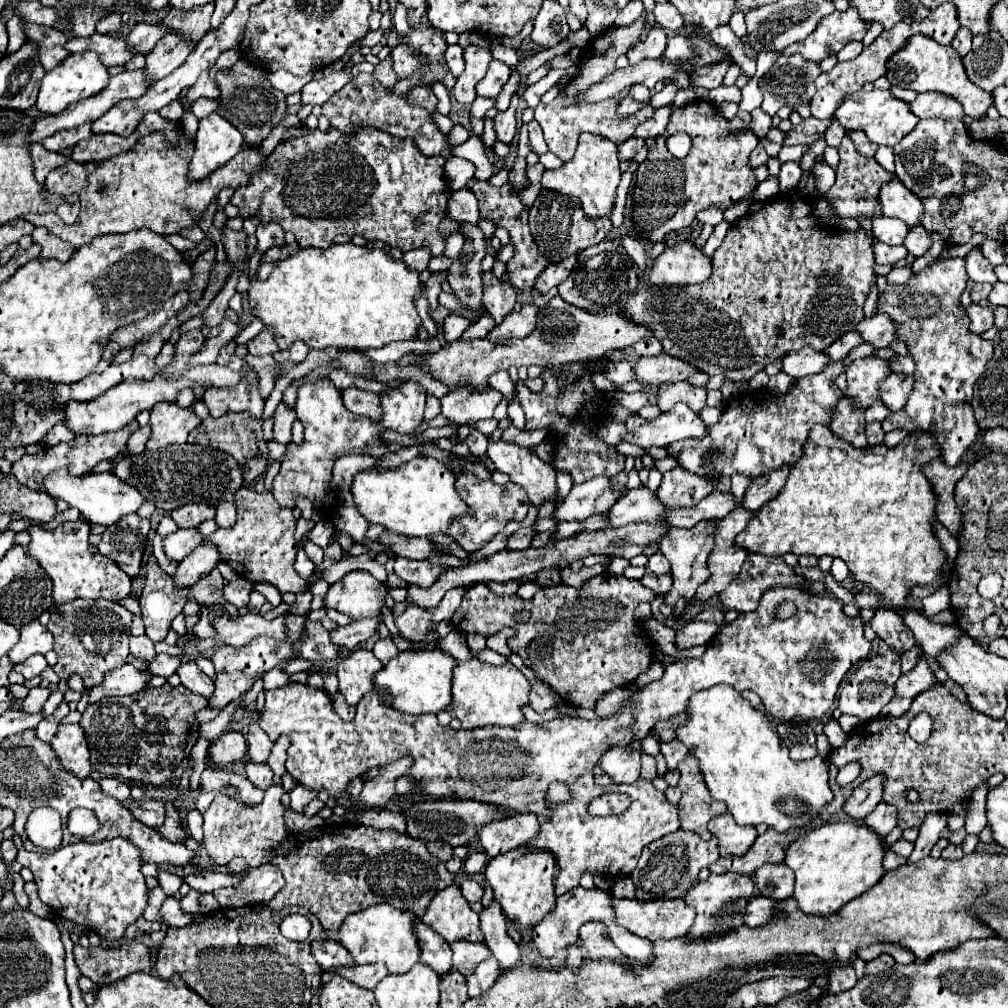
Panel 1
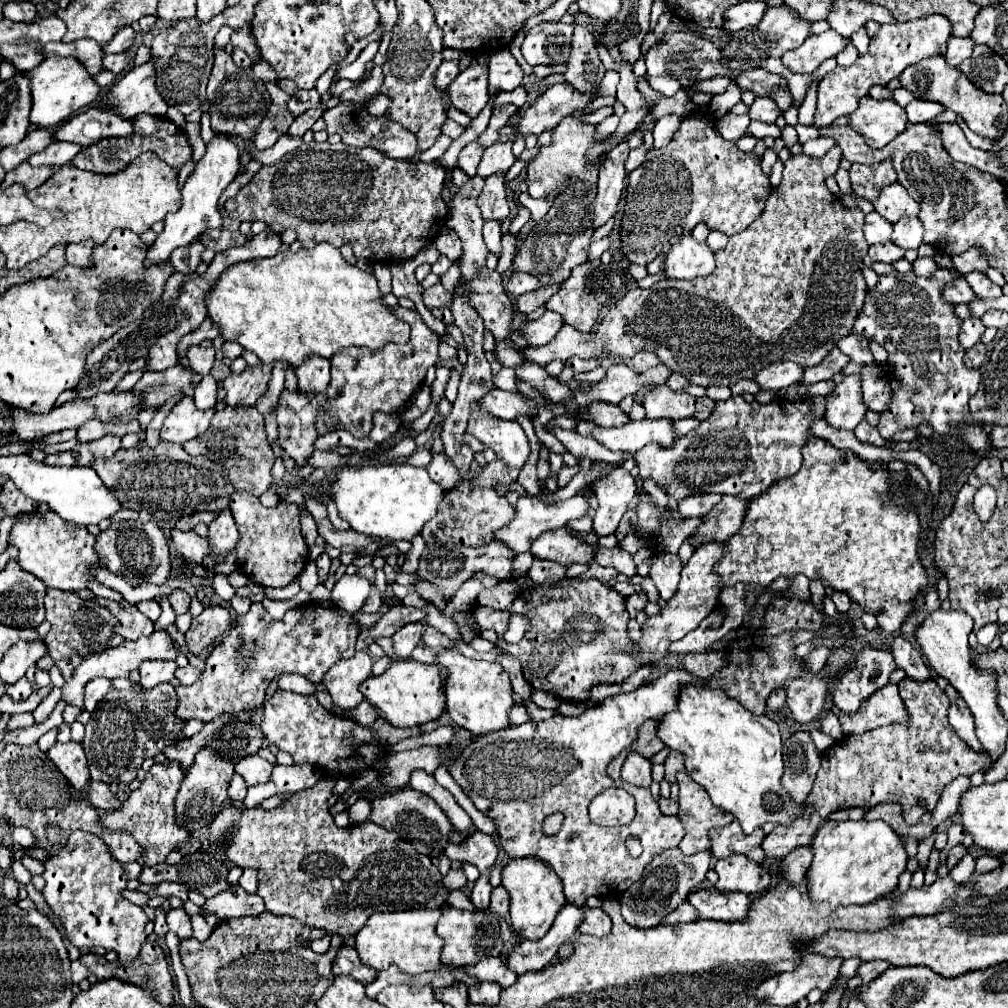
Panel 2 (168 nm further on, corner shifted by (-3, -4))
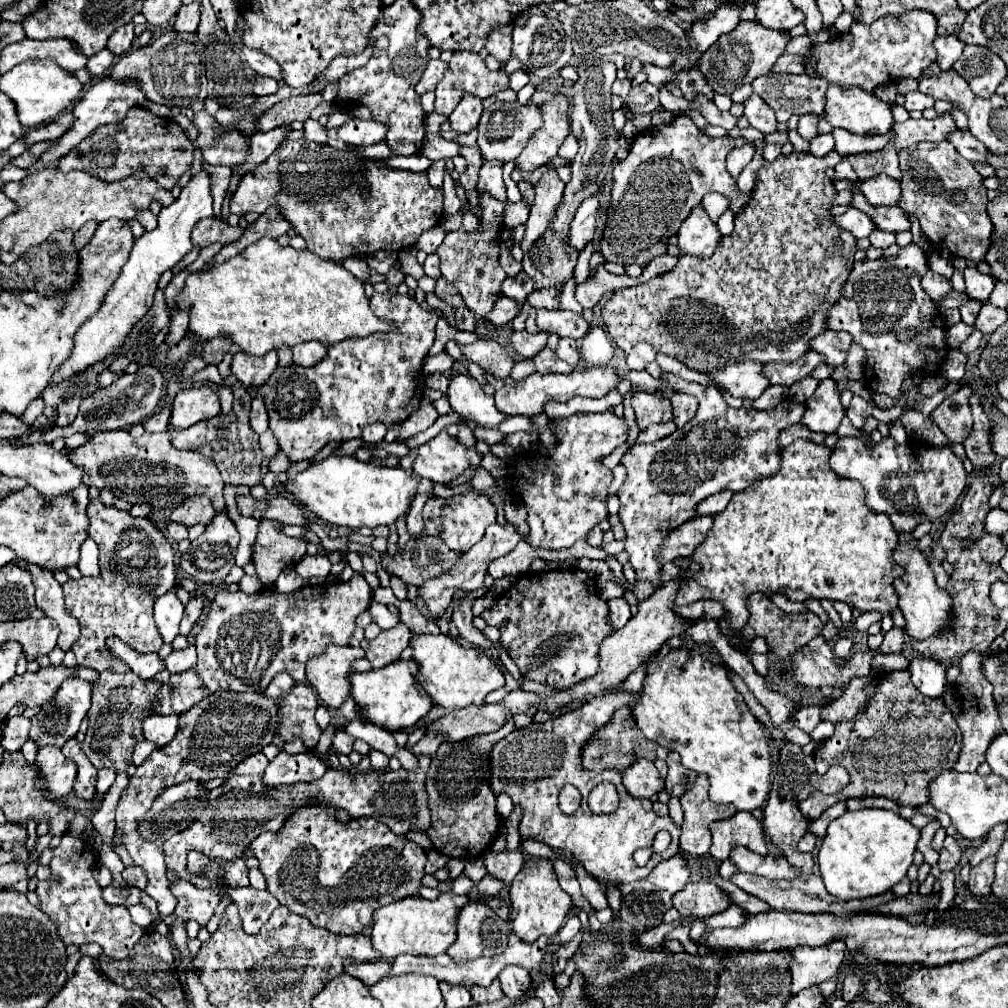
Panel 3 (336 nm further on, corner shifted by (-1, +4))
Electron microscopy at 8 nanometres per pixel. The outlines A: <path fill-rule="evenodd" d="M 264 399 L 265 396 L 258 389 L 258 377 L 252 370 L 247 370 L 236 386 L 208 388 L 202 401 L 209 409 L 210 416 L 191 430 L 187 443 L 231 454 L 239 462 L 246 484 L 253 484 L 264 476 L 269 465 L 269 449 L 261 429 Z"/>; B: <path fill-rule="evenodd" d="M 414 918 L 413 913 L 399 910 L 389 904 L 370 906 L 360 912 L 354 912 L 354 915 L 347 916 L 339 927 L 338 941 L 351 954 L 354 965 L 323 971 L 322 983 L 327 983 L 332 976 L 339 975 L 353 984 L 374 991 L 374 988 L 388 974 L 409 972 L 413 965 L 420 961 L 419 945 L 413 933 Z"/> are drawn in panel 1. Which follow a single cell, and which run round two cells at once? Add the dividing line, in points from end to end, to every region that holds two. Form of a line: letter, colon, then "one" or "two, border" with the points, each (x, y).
A: two, border (210, 414), (212, 417), (219, 417), (225, 412), (246, 411), (260, 420)
B: two, border (354, 964), (375, 963), (379, 961), (388, 973)

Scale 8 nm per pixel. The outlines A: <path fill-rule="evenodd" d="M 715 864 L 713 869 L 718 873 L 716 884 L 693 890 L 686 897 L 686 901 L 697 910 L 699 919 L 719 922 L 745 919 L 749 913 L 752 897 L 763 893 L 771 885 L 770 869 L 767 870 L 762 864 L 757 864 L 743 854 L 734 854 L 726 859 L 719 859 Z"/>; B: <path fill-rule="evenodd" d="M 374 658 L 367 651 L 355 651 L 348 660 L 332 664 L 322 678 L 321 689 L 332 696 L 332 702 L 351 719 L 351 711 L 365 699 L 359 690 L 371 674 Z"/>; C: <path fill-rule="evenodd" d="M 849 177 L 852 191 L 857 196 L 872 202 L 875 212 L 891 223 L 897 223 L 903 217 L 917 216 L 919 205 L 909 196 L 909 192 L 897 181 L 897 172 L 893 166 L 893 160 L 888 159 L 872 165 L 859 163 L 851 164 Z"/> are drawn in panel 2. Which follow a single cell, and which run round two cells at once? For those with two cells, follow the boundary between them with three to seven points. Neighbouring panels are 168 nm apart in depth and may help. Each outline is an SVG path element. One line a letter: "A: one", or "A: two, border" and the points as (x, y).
A: two, border (715, 885), (718, 890), (742, 891), (751, 897)
B: one
C: two, border (896, 181), (886, 185), (871, 201)

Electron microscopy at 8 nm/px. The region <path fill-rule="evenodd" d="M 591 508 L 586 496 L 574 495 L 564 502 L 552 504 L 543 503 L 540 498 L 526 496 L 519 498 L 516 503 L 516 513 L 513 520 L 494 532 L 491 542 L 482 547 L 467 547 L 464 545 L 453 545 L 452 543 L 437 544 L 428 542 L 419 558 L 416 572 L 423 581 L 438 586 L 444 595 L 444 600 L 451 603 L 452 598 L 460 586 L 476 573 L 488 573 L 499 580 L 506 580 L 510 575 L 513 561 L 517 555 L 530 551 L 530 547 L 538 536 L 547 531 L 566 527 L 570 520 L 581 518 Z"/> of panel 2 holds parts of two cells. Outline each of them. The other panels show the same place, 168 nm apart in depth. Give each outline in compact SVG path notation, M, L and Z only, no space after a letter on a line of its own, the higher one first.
M574 495L569 500L564 500L564 502L561 501L549 505L543 503L538 497L531 498L526 496L519 498L516 503L516 513L513 520L494 532L492 540L509 548L510 551L514 552L514 555L526 553L530 551L534 540L537 540L542 533L566 527L570 520L585 516L589 508L591 507L588 498L584 495Z
M493 540L482 547L476 548L453 545L452 543L439 545L428 542L420 555L416 572L423 581L426 580L426 582L438 586L444 595L444 600L451 603L460 586L476 573L488 573L488 575L499 578L499 580L506 580L510 575L511 566L516 557L517 555L514 555L514 552L510 551L509 548Z

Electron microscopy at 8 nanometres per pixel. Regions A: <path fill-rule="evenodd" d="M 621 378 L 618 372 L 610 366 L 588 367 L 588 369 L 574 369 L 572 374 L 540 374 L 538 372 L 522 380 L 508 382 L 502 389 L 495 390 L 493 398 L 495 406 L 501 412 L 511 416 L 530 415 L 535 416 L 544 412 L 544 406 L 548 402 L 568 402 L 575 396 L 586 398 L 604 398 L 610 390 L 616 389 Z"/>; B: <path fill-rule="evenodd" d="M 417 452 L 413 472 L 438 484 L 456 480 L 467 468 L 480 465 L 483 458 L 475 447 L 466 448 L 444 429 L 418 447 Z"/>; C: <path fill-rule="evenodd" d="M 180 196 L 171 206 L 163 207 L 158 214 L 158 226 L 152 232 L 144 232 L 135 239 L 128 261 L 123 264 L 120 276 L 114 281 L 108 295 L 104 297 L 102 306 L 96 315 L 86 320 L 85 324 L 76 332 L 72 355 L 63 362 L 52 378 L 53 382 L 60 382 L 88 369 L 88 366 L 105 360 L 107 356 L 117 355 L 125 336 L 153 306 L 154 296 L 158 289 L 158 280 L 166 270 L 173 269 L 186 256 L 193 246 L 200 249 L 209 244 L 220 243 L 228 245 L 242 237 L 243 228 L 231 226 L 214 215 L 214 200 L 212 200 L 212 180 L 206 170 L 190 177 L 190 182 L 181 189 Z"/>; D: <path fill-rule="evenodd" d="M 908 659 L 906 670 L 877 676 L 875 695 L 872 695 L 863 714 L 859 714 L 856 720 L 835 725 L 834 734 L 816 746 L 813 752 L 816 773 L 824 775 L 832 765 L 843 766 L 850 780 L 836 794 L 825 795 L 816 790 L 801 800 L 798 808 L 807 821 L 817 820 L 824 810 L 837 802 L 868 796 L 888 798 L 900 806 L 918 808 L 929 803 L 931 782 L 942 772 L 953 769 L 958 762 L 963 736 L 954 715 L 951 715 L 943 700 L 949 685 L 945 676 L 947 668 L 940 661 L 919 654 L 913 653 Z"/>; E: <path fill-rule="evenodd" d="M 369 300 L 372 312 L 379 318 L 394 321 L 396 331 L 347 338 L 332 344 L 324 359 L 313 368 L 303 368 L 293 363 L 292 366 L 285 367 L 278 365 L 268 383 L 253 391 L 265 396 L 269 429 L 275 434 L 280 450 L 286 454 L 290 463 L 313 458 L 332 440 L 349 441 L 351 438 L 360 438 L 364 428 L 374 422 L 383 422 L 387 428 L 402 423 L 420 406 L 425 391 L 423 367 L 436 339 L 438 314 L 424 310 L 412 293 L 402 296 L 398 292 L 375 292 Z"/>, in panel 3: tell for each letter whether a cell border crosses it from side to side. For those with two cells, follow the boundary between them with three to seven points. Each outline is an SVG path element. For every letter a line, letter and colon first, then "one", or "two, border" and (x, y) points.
A: one
B: one
C: two, border (214, 217), (204, 217), (193, 226), (190, 233), (190, 241), (193, 245)
D: two, border (907, 668), (910, 681), (922, 693), (930, 697), (942, 697)
E: one

